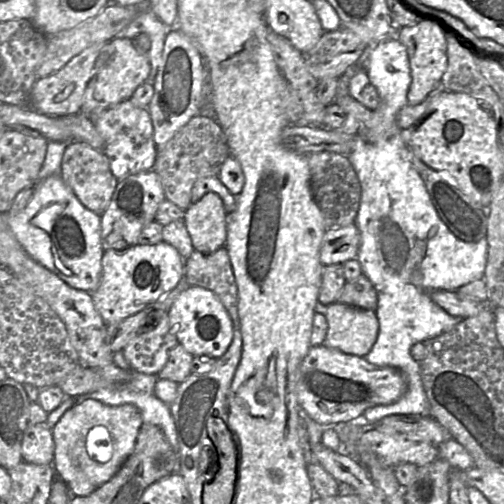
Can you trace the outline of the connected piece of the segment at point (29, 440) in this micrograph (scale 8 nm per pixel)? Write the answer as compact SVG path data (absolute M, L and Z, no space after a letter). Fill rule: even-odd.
M44 423L30 424L23 435L21 454L25 462L37 465L49 464L54 456L52 430Z

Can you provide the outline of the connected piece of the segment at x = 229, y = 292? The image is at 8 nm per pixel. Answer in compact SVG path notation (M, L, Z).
M224 245L210 254L194 250L184 261L184 279L190 287L212 291L227 310L234 326L238 326L238 290Z

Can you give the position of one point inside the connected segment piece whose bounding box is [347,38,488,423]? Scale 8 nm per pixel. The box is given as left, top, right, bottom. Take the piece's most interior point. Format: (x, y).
(405, 250)

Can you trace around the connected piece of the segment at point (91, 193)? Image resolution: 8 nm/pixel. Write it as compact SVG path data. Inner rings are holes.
M81 141L68 143L62 159L60 176L82 205L100 217L108 208L118 184L104 152Z

